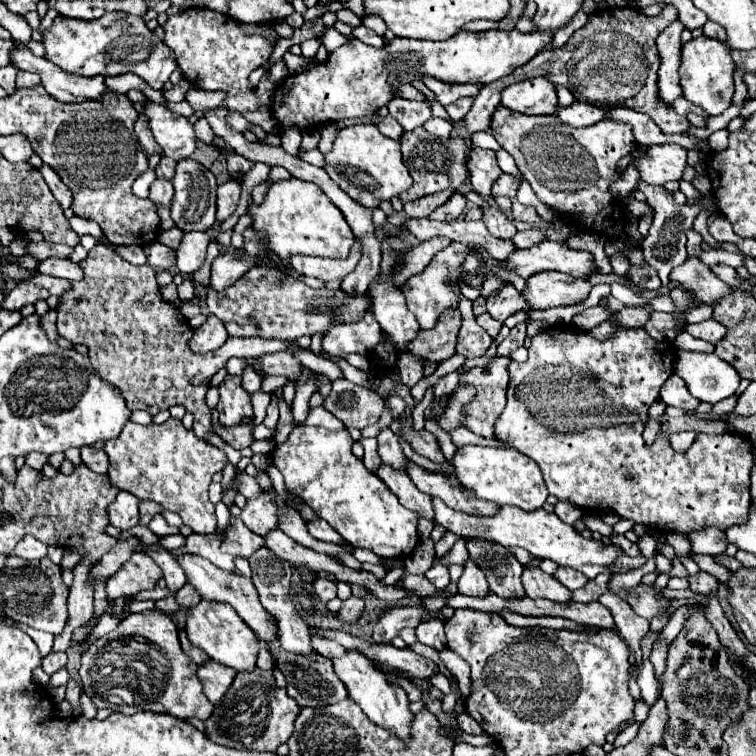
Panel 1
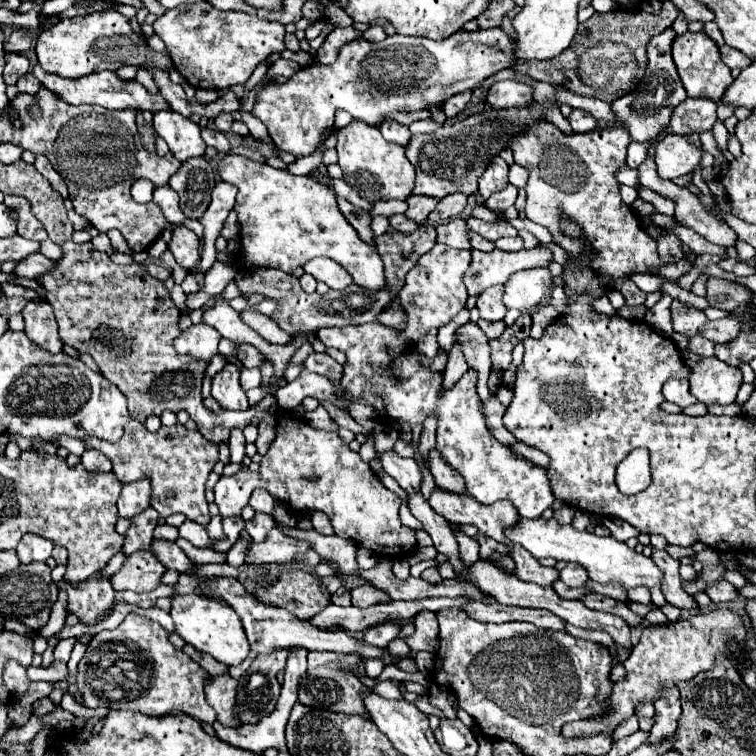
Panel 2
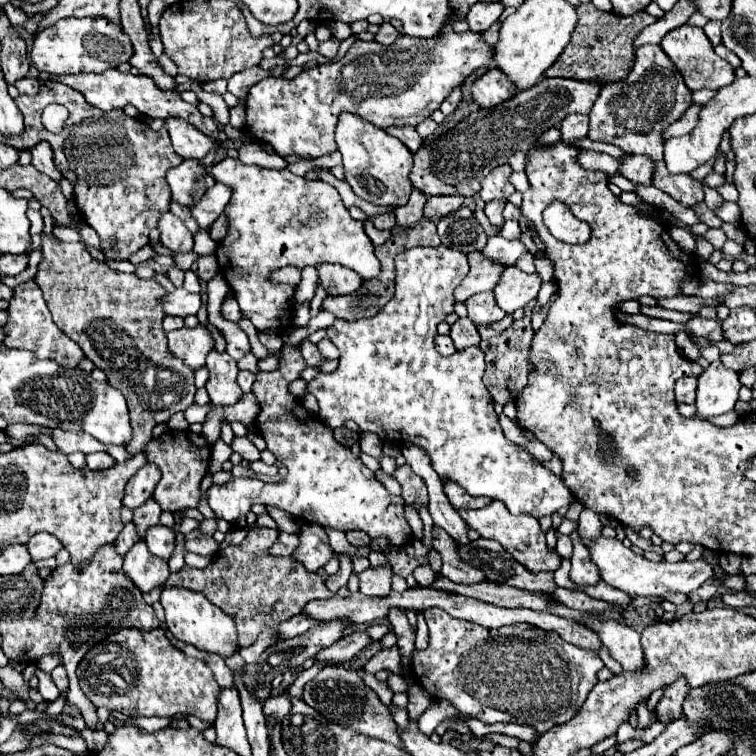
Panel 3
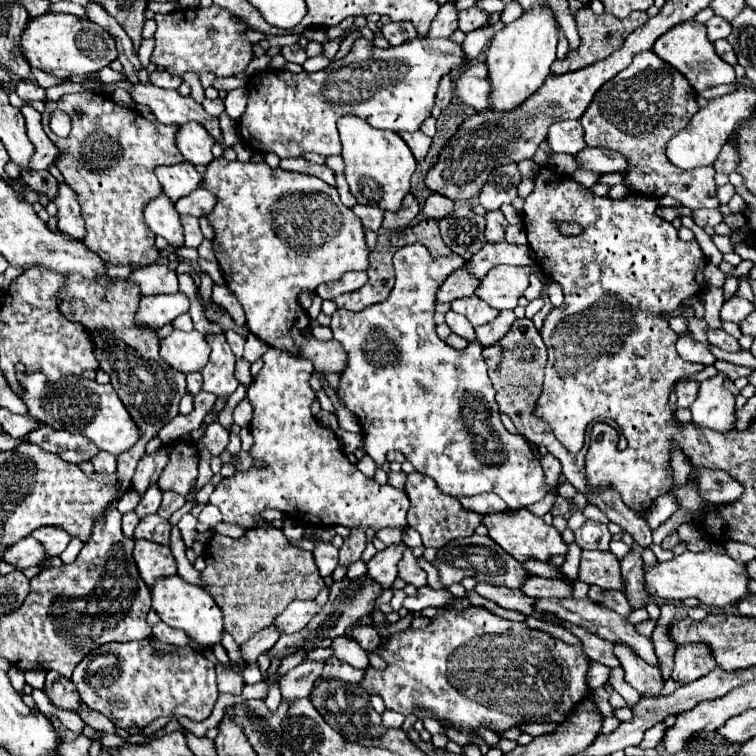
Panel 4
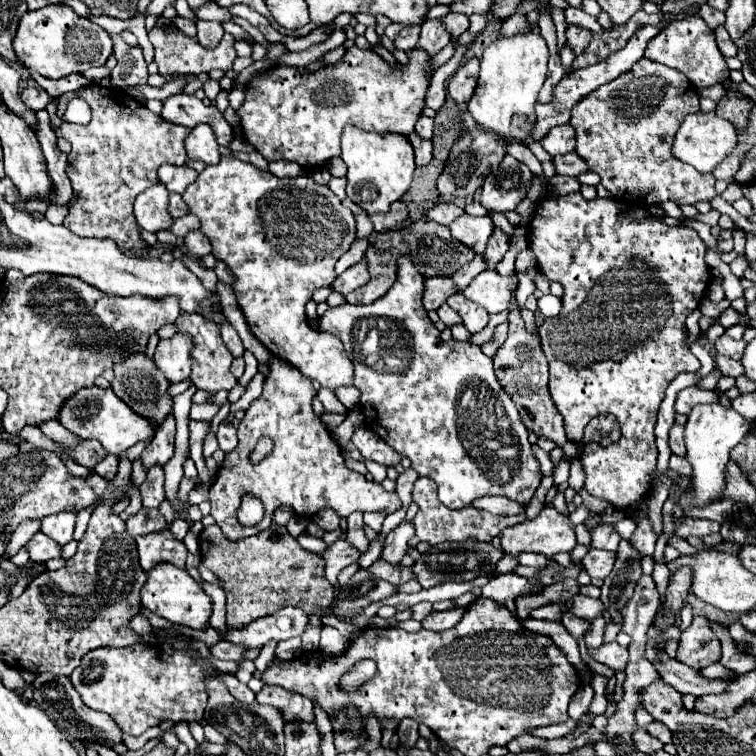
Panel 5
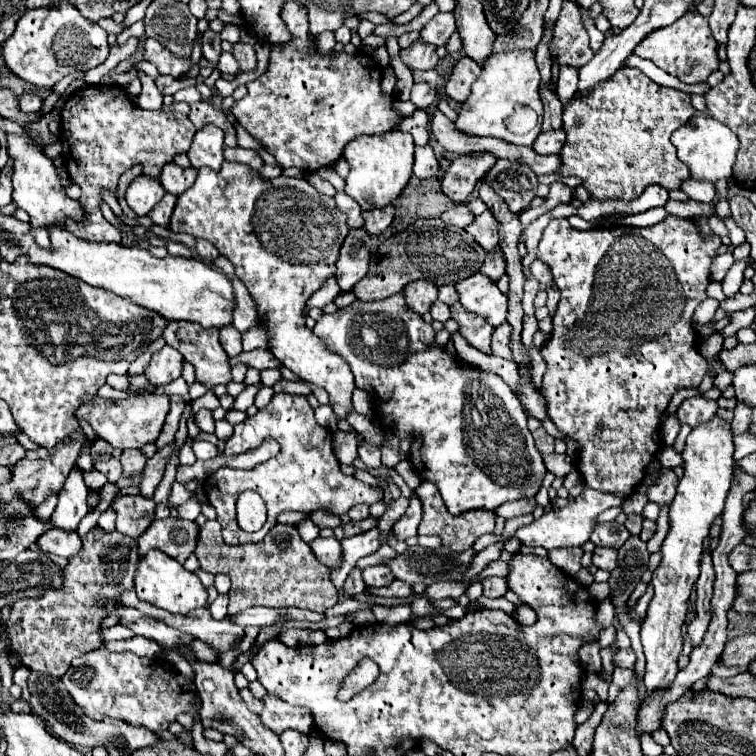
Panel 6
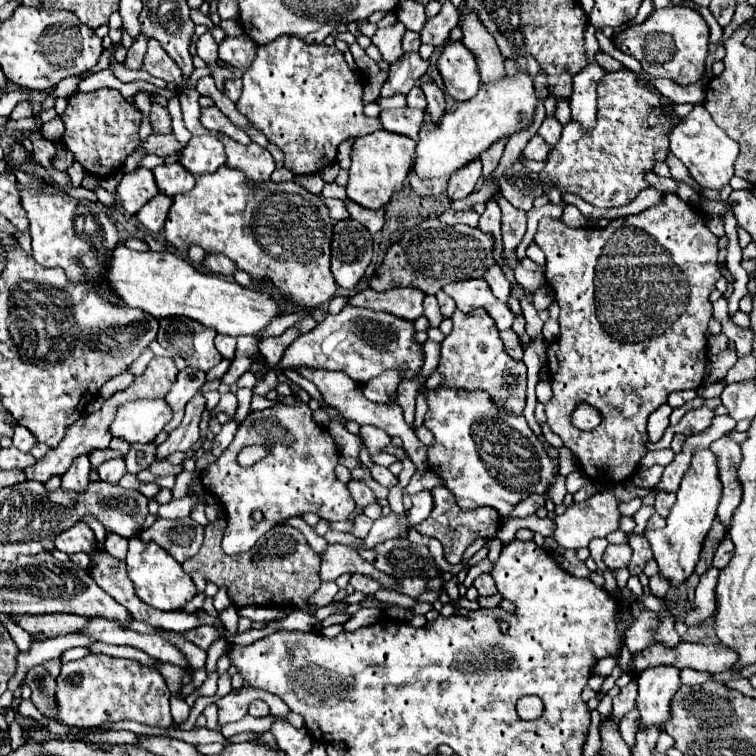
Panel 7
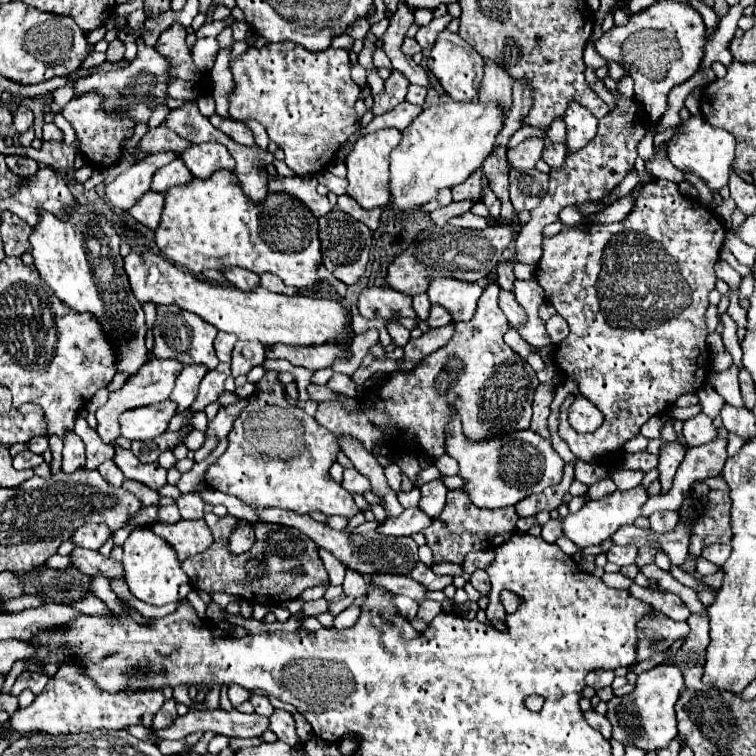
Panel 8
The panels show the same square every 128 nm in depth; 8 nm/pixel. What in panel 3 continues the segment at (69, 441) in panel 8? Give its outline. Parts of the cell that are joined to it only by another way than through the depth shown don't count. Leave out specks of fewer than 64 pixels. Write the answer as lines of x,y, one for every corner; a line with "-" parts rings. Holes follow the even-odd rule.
48,532
34,534
34,536
28,540
26,546
28,546
28,550
30,550
32,560
52,558
52,556
56,556
56,554
62,550
62,542
60,542
56,536
50,536

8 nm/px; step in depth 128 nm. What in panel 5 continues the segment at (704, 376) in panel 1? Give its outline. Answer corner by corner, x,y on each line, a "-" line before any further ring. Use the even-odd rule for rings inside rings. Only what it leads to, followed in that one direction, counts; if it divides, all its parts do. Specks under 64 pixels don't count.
700,404
690,412
686,424
686,460
692,464
692,476
690,488
684,490
678,498
682,512
696,506
708,506
710,502
722,498
722,492
726,488
726,464
730,460
730,452
748,434
748,430
750,422
746,422
736,410
724,408
722,404

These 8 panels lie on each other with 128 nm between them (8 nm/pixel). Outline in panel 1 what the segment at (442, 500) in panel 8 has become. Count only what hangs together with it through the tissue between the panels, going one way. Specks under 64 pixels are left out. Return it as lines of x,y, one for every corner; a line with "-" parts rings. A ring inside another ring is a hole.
350,596
350,598
344,602
342,610
338,612
338,618
344,620
344,622
348,622
348,624
354,624
354,622
360,618
362,610
364,610
364,598
360,598
360,596

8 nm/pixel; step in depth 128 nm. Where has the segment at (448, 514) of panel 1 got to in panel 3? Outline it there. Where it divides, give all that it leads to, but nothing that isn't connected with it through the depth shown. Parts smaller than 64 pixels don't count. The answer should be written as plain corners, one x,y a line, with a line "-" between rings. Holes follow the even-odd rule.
598,538
596,542
584,542
590,548
590,558
600,568
600,576
606,584
620,588
622,592
630,596
664,596
668,592
682,592
690,594
698,590
704,582
714,580
714,564
706,558
698,558
694,562
680,560
676,564
668,562
652,562
644,556
634,554
630,548
626,548
618,538

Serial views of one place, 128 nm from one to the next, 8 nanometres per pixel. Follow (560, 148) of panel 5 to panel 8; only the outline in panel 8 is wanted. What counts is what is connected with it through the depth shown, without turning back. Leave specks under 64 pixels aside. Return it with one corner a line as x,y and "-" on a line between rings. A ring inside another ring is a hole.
528,138
522,144
518,144
516,148
510,148
506,156
508,156
508,162
512,168
528,170
528,168
534,168
534,164
540,160
542,148
544,148
542,138

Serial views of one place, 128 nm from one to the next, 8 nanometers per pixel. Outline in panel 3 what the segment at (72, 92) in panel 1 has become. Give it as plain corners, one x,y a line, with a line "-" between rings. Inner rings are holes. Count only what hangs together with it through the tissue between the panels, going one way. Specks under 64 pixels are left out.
114,68
102,72
102,74
78,74
78,76
50,76
46,72
40,72
38,76
40,80
54,80
54,82
62,82
74,90
78,90
92,106
104,110
104,112
110,112
110,110
118,110
118,108
124,108
126,104
132,104
136,106
142,114
150,116
150,118
162,118
162,120
168,120
168,118
182,118
186,122
190,122
192,126
196,126
198,130
202,130
206,136
210,136
212,140
218,138
218,122
210,116
204,116
200,114
200,110
194,106
194,104
188,104
180,98
178,92
174,90
162,90
156,86
156,82
150,78
150,76
134,76
134,74
122,74

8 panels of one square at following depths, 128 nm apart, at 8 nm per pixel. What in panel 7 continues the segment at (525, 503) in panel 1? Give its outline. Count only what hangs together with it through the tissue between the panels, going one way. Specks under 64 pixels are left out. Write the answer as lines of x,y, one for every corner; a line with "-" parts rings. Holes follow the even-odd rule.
346,306
340,314
328,316
312,332
294,340
286,348
282,360
278,362
278,368
340,370
360,384
366,384
370,378
382,374
388,368
400,368
406,372
406,378
412,378
424,364
422,348
418,342
414,342
412,334
414,328
408,320
386,312
-
436,388
426,392
428,414
424,426
434,434
436,444
428,448
430,468
444,478
444,486
456,496
462,510
492,506
506,520
514,506
530,494
544,494
552,476
558,474
558,464
548,456
544,444
530,430
524,416
512,416
492,404
486,392
458,392
450,388

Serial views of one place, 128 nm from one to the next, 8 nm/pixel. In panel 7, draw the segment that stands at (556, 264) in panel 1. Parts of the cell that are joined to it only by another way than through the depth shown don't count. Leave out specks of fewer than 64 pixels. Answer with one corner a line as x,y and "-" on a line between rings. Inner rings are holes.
366,288
354,294
348,304
388,312
404,320
416,320
422,316
422,298
424,294
416,288
390,288
390,292
374,292
372,288

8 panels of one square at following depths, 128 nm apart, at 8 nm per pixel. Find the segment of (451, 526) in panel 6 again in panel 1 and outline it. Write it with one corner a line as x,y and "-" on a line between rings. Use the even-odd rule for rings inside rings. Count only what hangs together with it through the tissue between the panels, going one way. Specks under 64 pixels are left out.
382,428
378,434
378,454
384,464
390,464
390,468
402,468
406,472
408,458
402,454
398,438
392,434
390,428

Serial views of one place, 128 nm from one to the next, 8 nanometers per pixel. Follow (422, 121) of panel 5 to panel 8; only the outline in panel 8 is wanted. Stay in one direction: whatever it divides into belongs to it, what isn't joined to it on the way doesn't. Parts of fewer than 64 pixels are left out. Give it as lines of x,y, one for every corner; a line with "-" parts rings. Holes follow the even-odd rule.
402,102
402,104
398,104
398,108
382,114
382,116
376,116
376,118
366,126
366,132
376,132
376,130
380,130
380,128
404,130
420,112
422,112
422,106
410,104
410,102

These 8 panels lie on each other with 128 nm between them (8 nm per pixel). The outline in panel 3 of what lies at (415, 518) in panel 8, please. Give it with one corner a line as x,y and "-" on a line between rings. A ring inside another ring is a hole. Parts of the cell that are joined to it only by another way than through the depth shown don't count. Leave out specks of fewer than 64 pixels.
304,524
300,528
300,546
292,552
292,558
302,562
310,572
318,572
334,558
334,550
328,544
328,534
318,524

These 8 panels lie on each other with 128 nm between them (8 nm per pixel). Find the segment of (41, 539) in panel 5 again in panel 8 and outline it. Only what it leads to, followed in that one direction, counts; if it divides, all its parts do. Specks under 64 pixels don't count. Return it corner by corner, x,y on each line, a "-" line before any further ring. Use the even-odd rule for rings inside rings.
86,524
86,526
80,526
72,534
70,540
80,548
98,550
110,536
112,536
112,532
110,532
110,528
106,528
106,524

